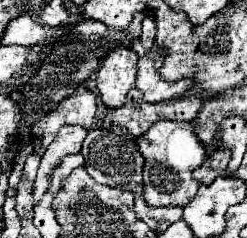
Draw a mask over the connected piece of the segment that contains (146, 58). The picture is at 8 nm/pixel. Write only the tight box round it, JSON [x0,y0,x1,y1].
[132,39,190,103]

